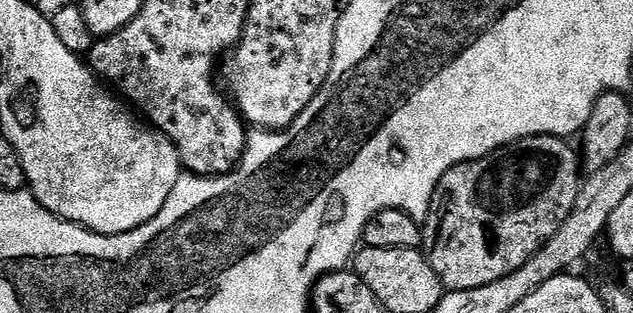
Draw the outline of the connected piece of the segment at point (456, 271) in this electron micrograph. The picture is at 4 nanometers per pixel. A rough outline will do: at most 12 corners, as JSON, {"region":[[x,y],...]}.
{"region":[[558,137],[438,183],[422,252],[445,290],[506,279],[582,184]]}

